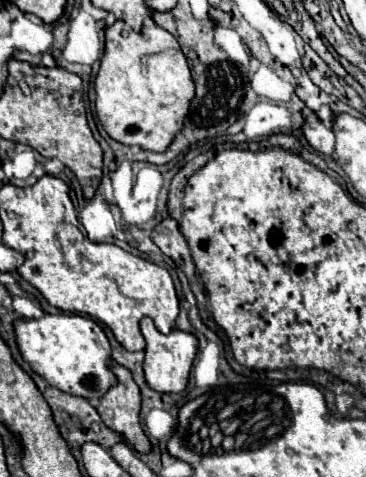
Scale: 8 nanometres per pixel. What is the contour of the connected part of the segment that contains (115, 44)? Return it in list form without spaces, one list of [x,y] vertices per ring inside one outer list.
[[[116,20],[106,28],[106,50],[94,80],[95,111],[110,138],[140,146],[152,152],[164,152],[184,126],[194,82],[178,40],[164,28],[150,24],[140,32]]]

